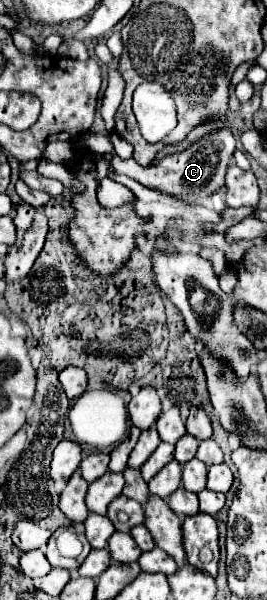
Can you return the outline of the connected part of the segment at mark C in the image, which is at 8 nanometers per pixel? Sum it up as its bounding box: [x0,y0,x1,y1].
[83,129,235,203]

